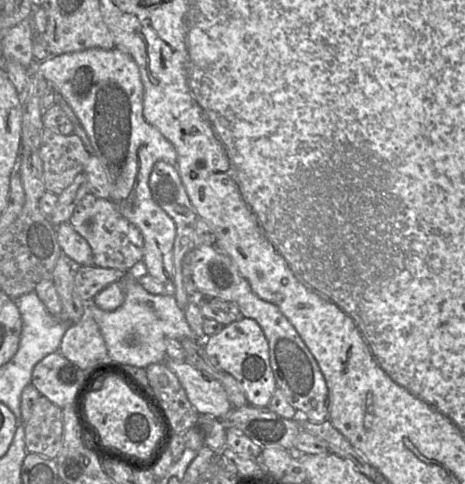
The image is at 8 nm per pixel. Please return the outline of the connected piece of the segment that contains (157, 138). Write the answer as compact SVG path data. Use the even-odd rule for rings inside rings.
M115 47L110 50L92 48L79 52L61 54L58 56L53 56L49 59L45 59L43 61L36 61L34 66L37 67L39 72L42 74L42 77L50 83L54 91L58 92L63 97L64 101L68 103L69 107L71 108L78 120L77 122L73 115L67 114L65 112L67 118L69 118L74 125L74 134L80 137L85 148L92 154L92 156L97 157L101 161L104 169L108 174L109 180L112 184L112 191L110 196L111 200L115 203L119 212L131 224L133 224L140 230L144 239L144 254L142 261L146 265L148 275L150 275L151 277L153 277L161 283L171 282L175 275L173 246L176 237L176 225L173 219L153 199L148 181L153 166L156 162L164 161L176 167L178 154L175 147L161 134L161 132L158 129L150 125L143 116L144 85L141 79L140 69L137 63L125 50L123 50L120 47Z

